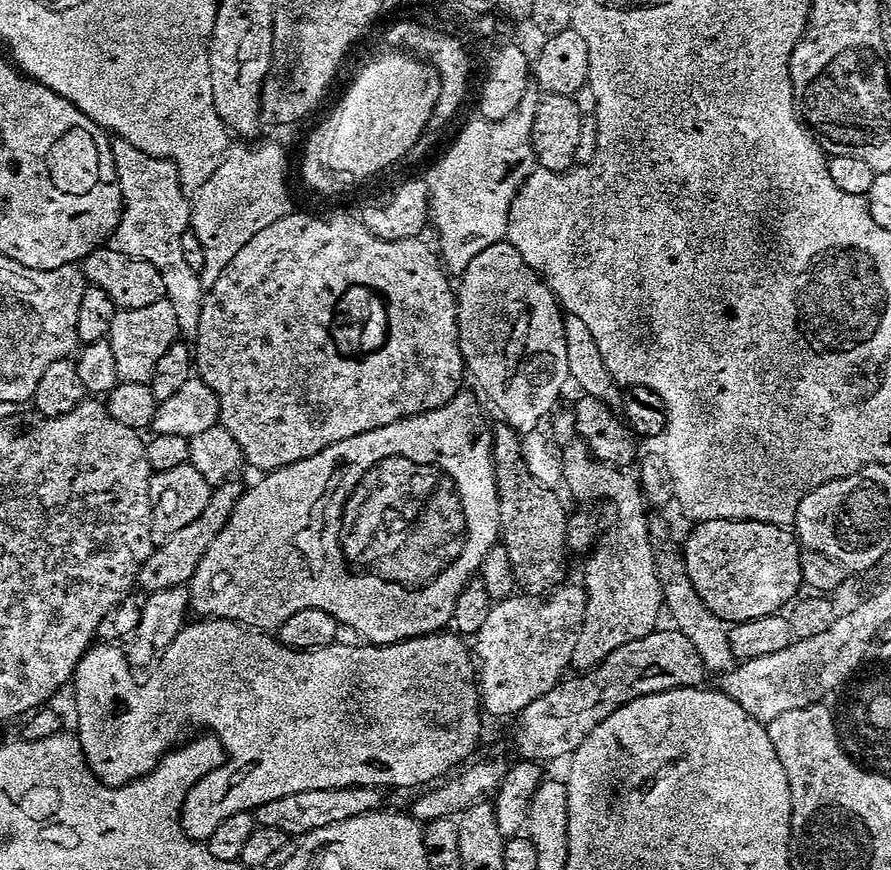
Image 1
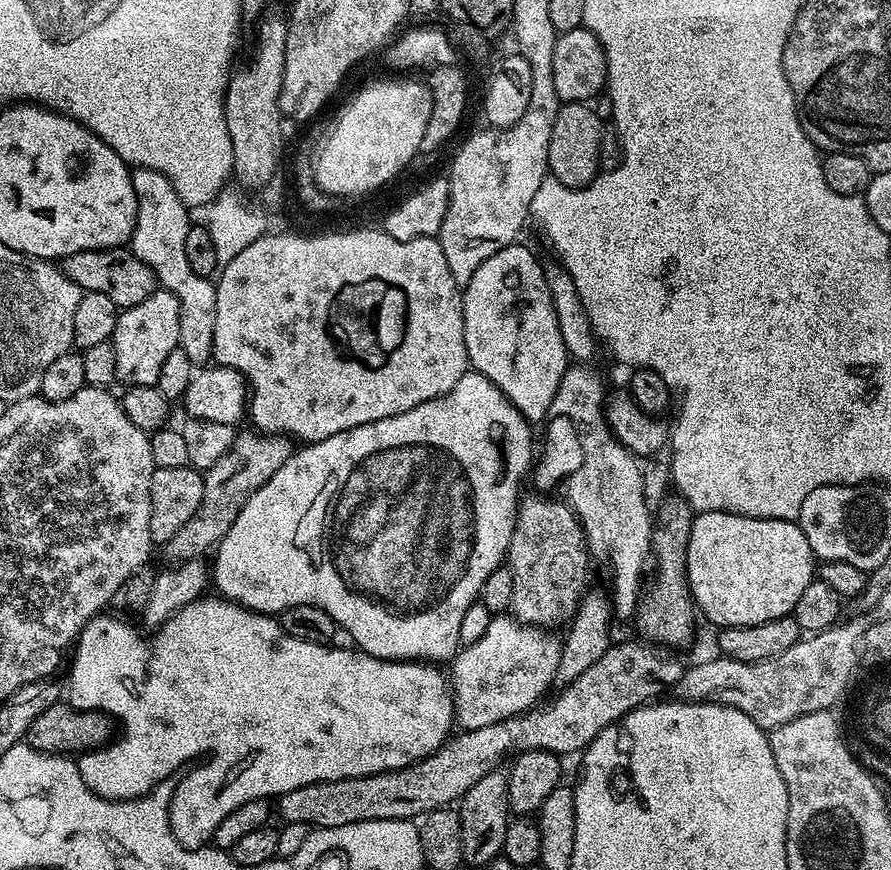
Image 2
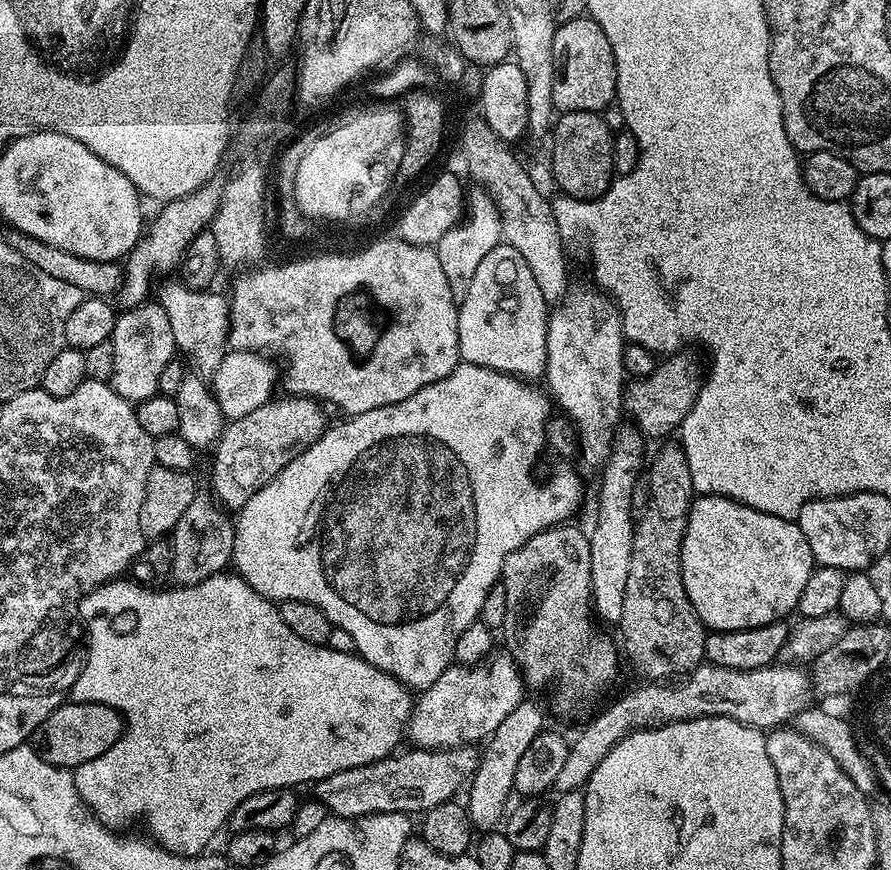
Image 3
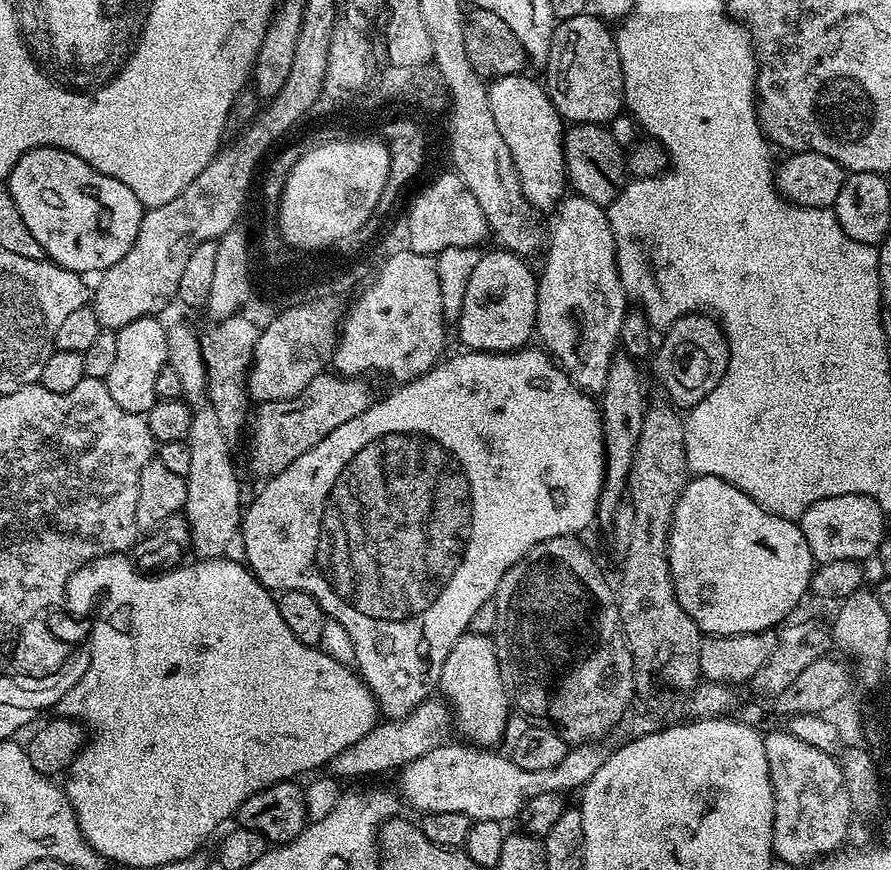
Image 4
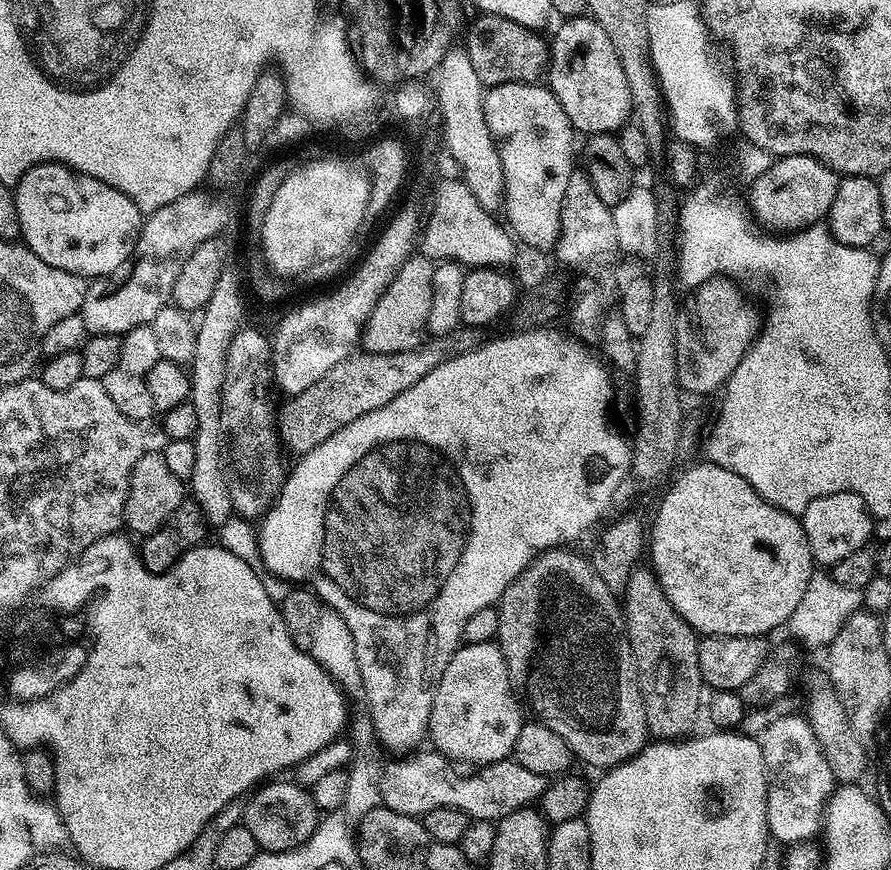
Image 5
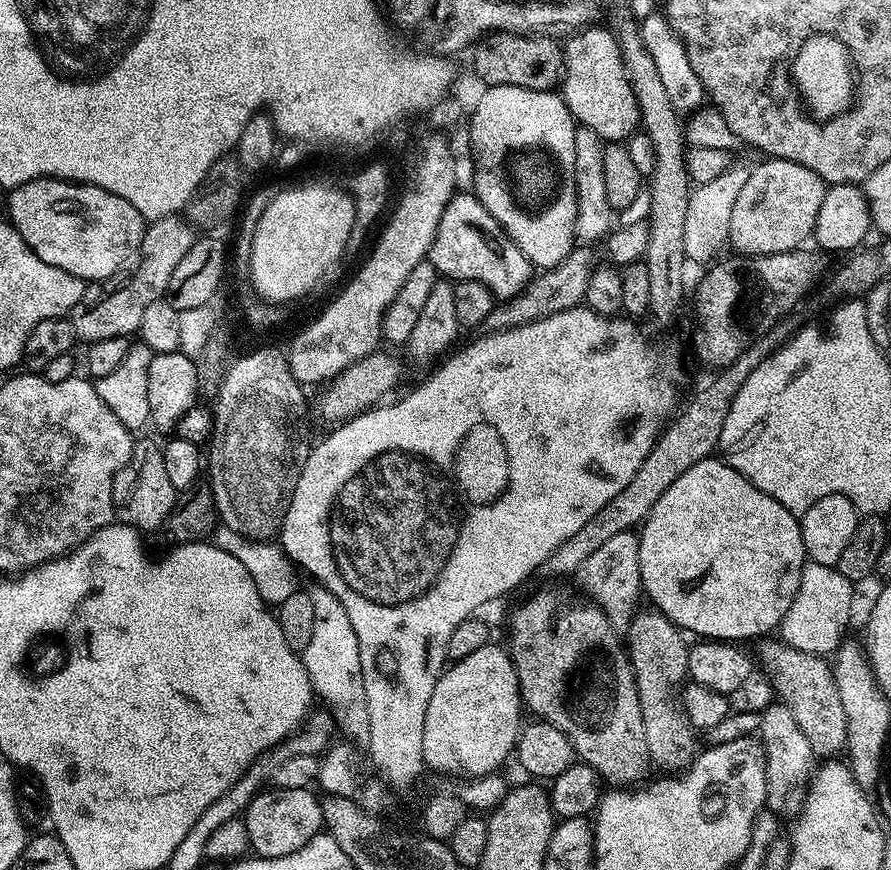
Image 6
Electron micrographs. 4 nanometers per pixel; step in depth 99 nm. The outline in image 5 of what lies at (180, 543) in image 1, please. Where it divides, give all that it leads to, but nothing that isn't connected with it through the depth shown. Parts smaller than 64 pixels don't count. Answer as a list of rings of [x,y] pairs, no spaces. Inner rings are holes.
[[[461,326],[445,336],[432,336],[425,339],[417,348],[402,350],[398,354],[378,354],[357,350],[347,356],[338,366],[326,370],[314,386],[302,390],[291,397],[288,405],[278,412],[278,427],[282,443],[289,453],[303,454],[314,450],[314,446],[322,446],[326,438],[330,438],[338,430],[350,426],[354,418],[362,418],[362,414],[370,414],[370,410],[378,410],[386,406],[398,394],[410,390],[414,382],[422,382],[430,370],[442,366],[442,362],[450,362],[450,358],[462,358],[462,354],[470,354],[470,350],[478,350],[490,339],[487,327],[469,328]]]

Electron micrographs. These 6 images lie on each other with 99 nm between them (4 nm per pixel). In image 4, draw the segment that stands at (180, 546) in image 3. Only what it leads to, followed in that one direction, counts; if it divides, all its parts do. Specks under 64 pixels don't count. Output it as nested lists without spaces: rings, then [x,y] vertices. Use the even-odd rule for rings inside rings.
[[[200,406],[193,411],[192,421],[190,422],[190,434],[188,435],[188,445],[190,446],[190,474],[187,476],[188,485],[186,486],[186,502],[184,503],[183,516],[188,519],[190,526],[190,534],[192,535],[192,542],[190,545],[191,551],[196,551],[195,554],[202,560],[214,560],[225,555],[226,546],[229,545],[230,538],[234,538],[241,531],[242,528],[242,503],[240,504],[240,480],[236,477],[236,468],[232,465],[232,456],[228,453],[228,440],[230,440],[229,433],[222,430],[222,426],[218,422],[218,417],[215,416],[214,410],[210,406]]]

